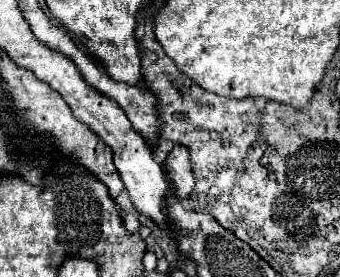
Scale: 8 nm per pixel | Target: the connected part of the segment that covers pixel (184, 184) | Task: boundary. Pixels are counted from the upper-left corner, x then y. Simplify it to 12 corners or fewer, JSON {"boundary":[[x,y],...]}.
{"boundary":[[174,144],[166,158],[168,180],[178,198],[194,190],[190,150]]}

